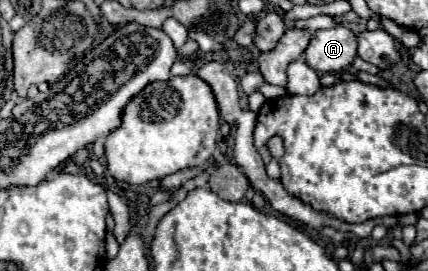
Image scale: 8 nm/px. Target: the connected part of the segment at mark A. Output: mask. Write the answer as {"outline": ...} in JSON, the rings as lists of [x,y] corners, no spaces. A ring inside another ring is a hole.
{"outline":[[[336,25],[332,29],[316,31],[304,57],[314,71],[340,73],[352,65],[356,49],[358,49],[356,35],[348,27]]]}

